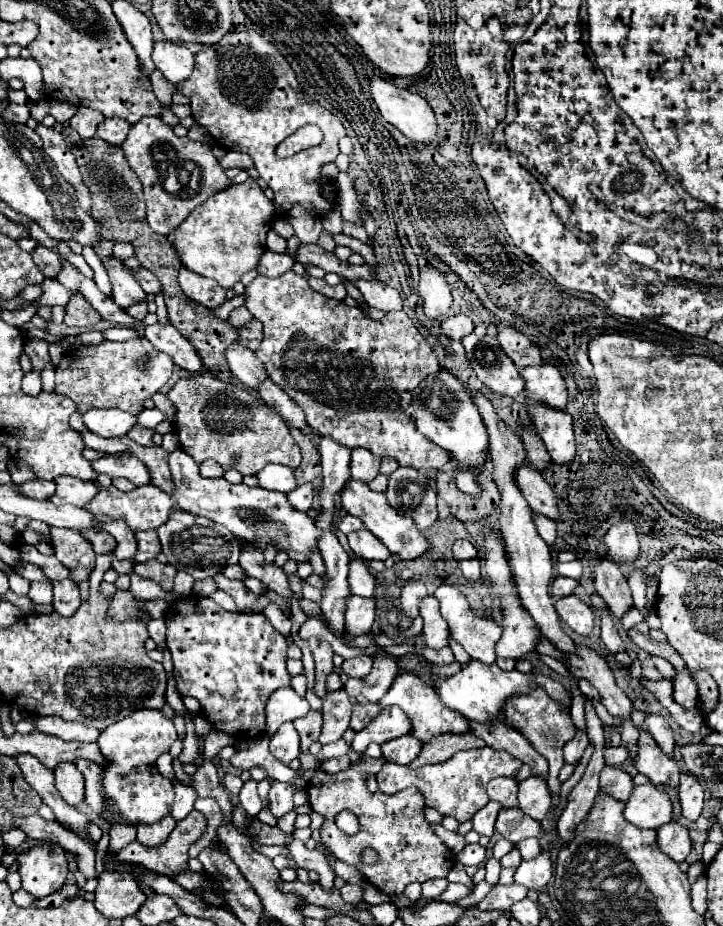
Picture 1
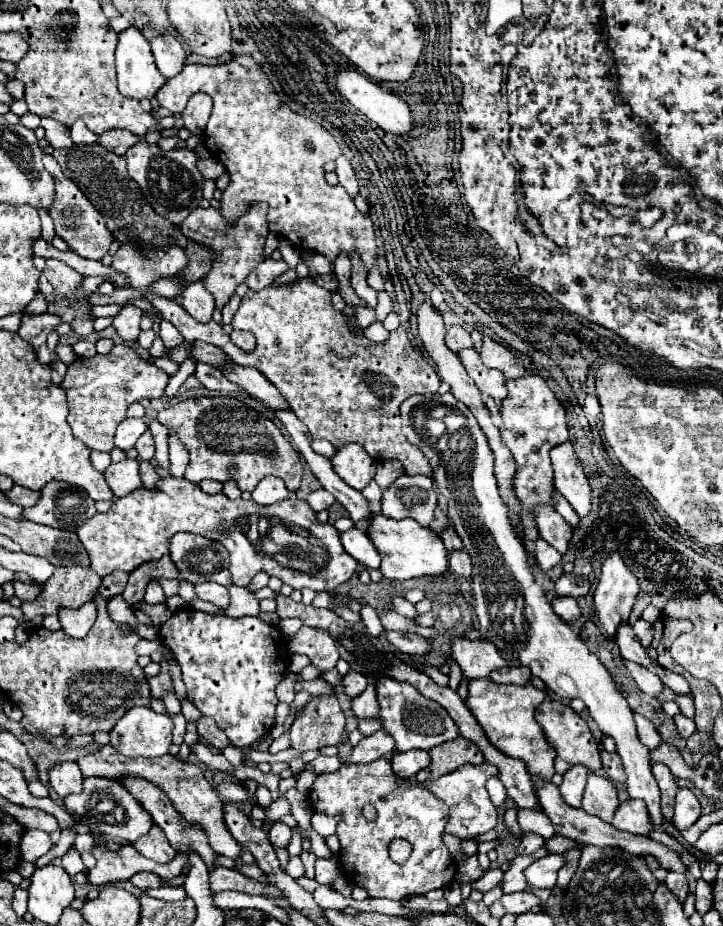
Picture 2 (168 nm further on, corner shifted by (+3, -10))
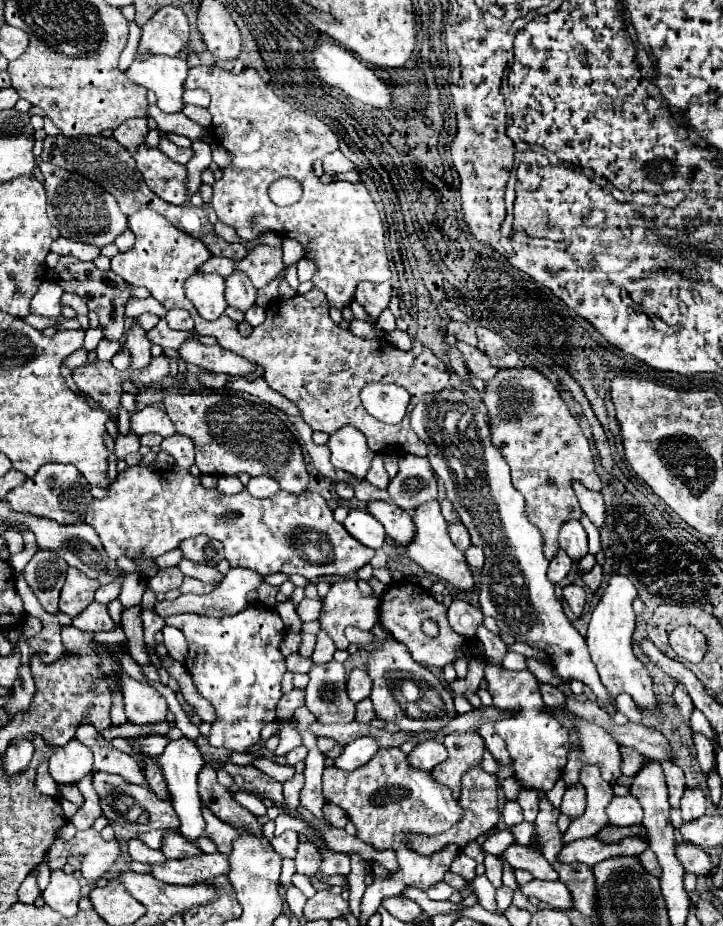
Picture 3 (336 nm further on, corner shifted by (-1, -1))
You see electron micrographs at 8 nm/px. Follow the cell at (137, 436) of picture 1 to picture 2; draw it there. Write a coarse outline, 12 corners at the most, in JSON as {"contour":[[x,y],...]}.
{"contour":[[150,430],[138,438],[134,448],[140,460],[154,458],[154,438]]}

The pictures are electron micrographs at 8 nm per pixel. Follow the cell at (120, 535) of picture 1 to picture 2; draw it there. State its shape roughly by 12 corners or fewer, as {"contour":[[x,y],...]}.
{"contour":[[114,570],[102,578],[100,592],[108,598],[122,594],[128,572]]}

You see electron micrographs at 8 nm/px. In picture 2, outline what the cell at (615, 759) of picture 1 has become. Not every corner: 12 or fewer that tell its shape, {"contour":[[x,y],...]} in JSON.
{"contour":[[602,752],[602,768],[614,784],[624,784],[620,756]]}

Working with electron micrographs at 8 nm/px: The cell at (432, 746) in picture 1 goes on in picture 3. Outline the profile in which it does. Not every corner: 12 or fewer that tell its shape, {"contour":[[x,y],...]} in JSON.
{"contour":[[478,733],[444,737],[450,757],[432,771],[458,799],[462,775],[480,765]]}

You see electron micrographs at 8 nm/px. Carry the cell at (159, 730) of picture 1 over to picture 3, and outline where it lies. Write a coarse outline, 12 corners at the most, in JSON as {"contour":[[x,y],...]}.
{"contour":[[122,675],[126,717],[134,725],[166,719],[166,699]]}

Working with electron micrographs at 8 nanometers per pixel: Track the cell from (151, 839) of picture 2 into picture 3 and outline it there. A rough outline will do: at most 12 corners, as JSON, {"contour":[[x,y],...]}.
{"contour":[[166,833],[160,851],[166,859],[202,853],[186,837]]}

